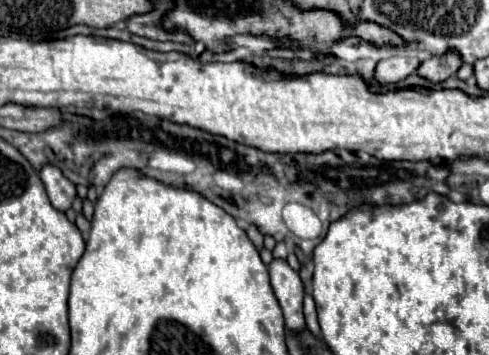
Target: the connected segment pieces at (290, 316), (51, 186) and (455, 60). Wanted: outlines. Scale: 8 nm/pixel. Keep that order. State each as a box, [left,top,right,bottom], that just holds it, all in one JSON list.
[[268,258,306,330],[40,164,76,212],[418,50,460,84]]

